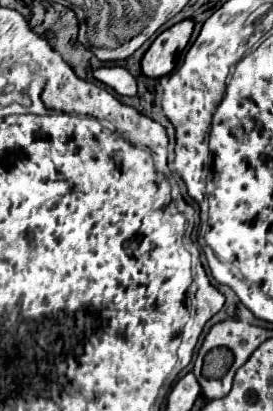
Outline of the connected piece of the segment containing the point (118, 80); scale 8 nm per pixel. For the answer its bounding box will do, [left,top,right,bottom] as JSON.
[93,65,137,97]

